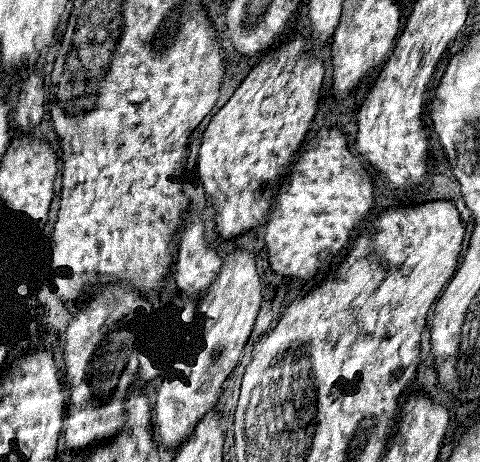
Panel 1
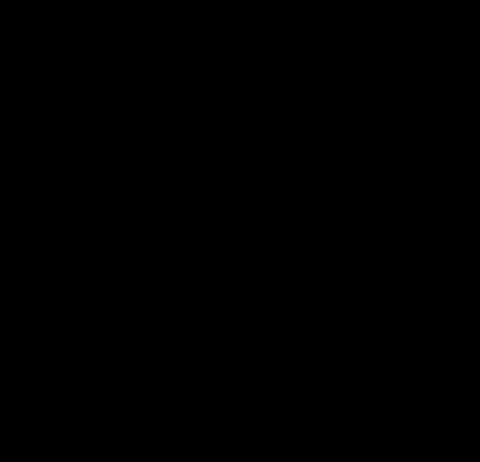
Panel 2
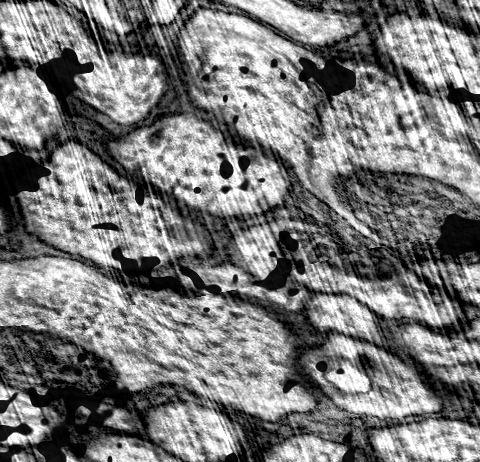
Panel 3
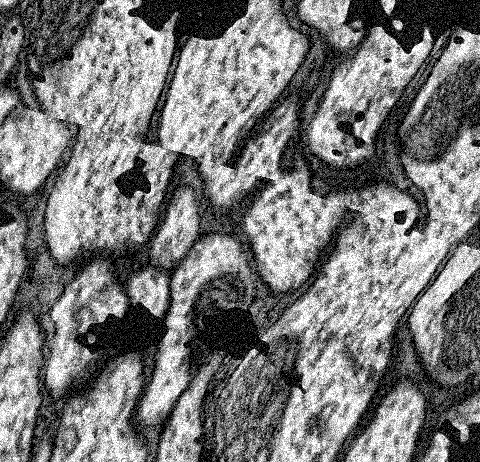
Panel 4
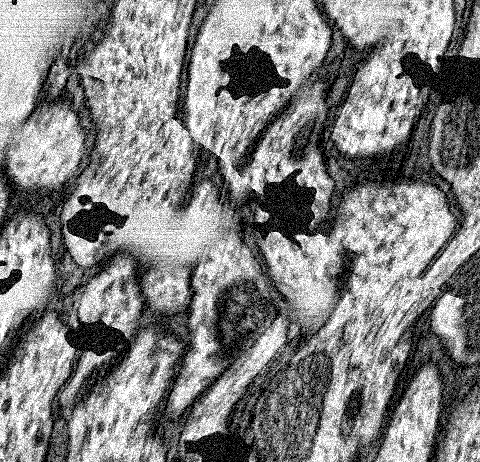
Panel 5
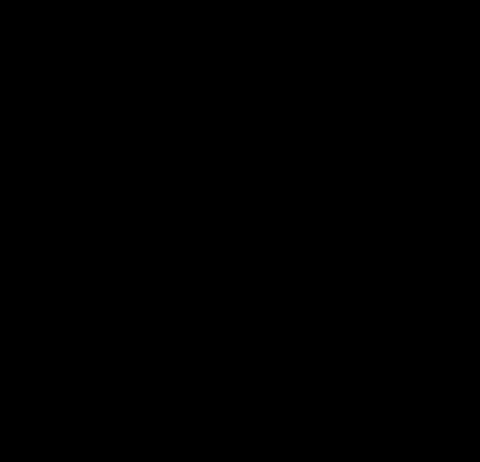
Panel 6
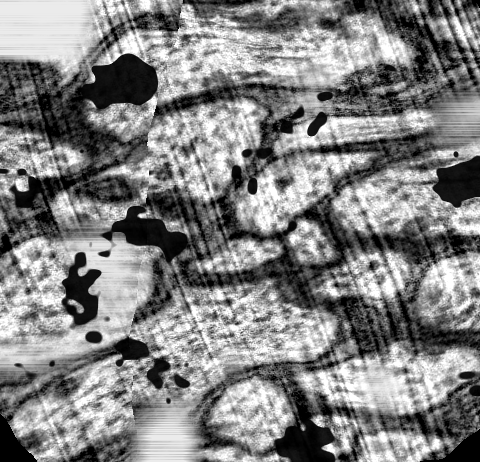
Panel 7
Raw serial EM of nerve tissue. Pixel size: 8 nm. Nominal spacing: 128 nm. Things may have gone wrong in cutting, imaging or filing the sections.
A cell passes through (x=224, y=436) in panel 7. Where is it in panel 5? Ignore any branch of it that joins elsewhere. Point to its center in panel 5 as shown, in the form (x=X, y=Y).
(x=46, y=148)

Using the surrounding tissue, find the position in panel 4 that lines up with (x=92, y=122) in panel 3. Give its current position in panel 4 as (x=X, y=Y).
(x=315, y=88)

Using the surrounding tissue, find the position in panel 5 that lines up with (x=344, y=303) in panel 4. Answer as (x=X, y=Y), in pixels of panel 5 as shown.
(x=370, y=311)

